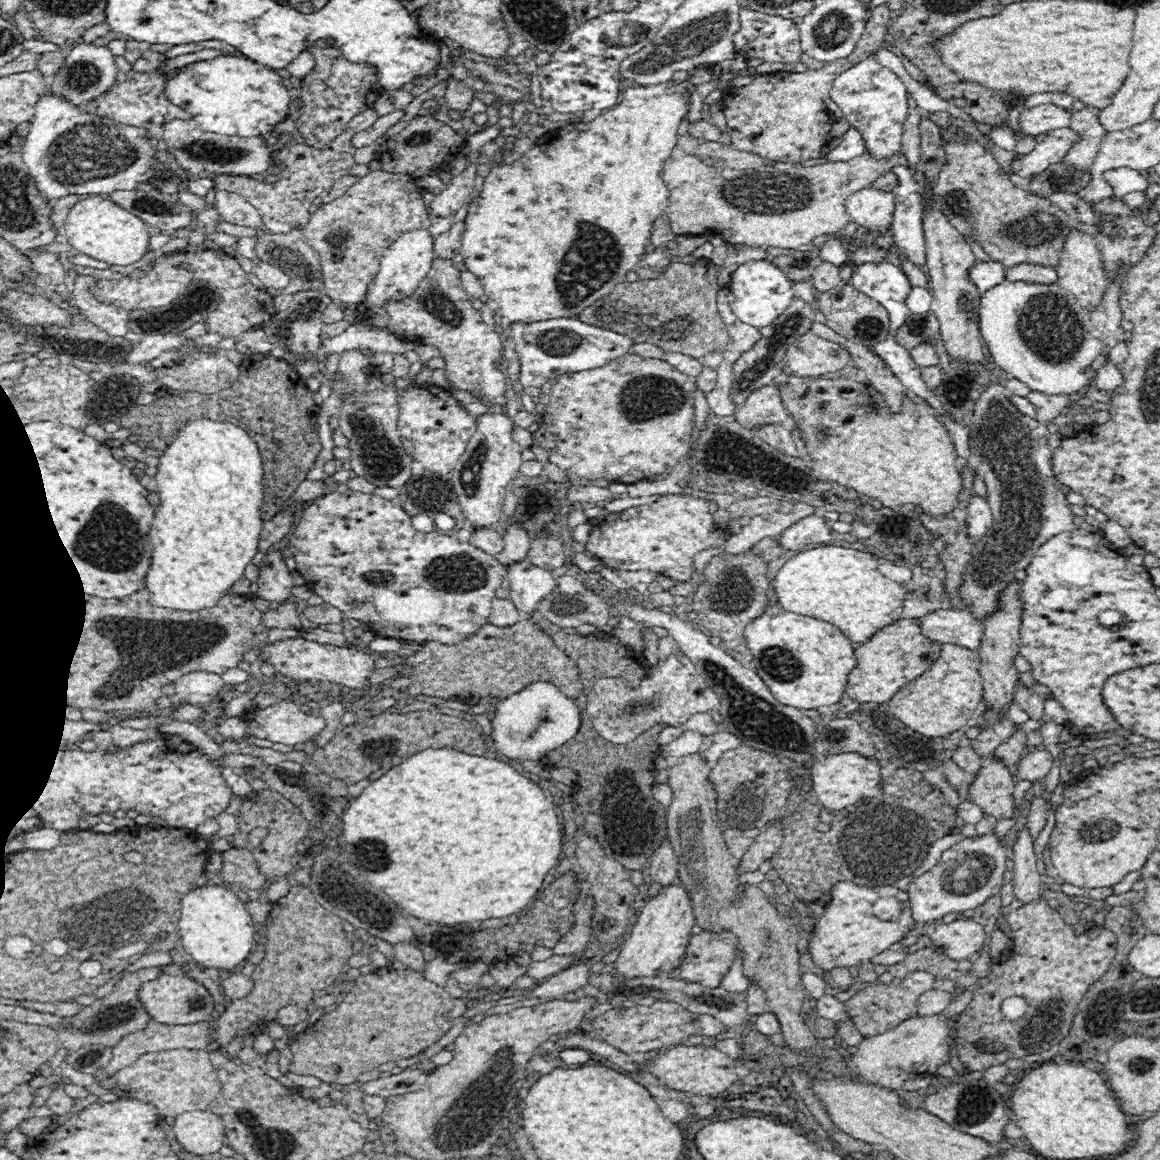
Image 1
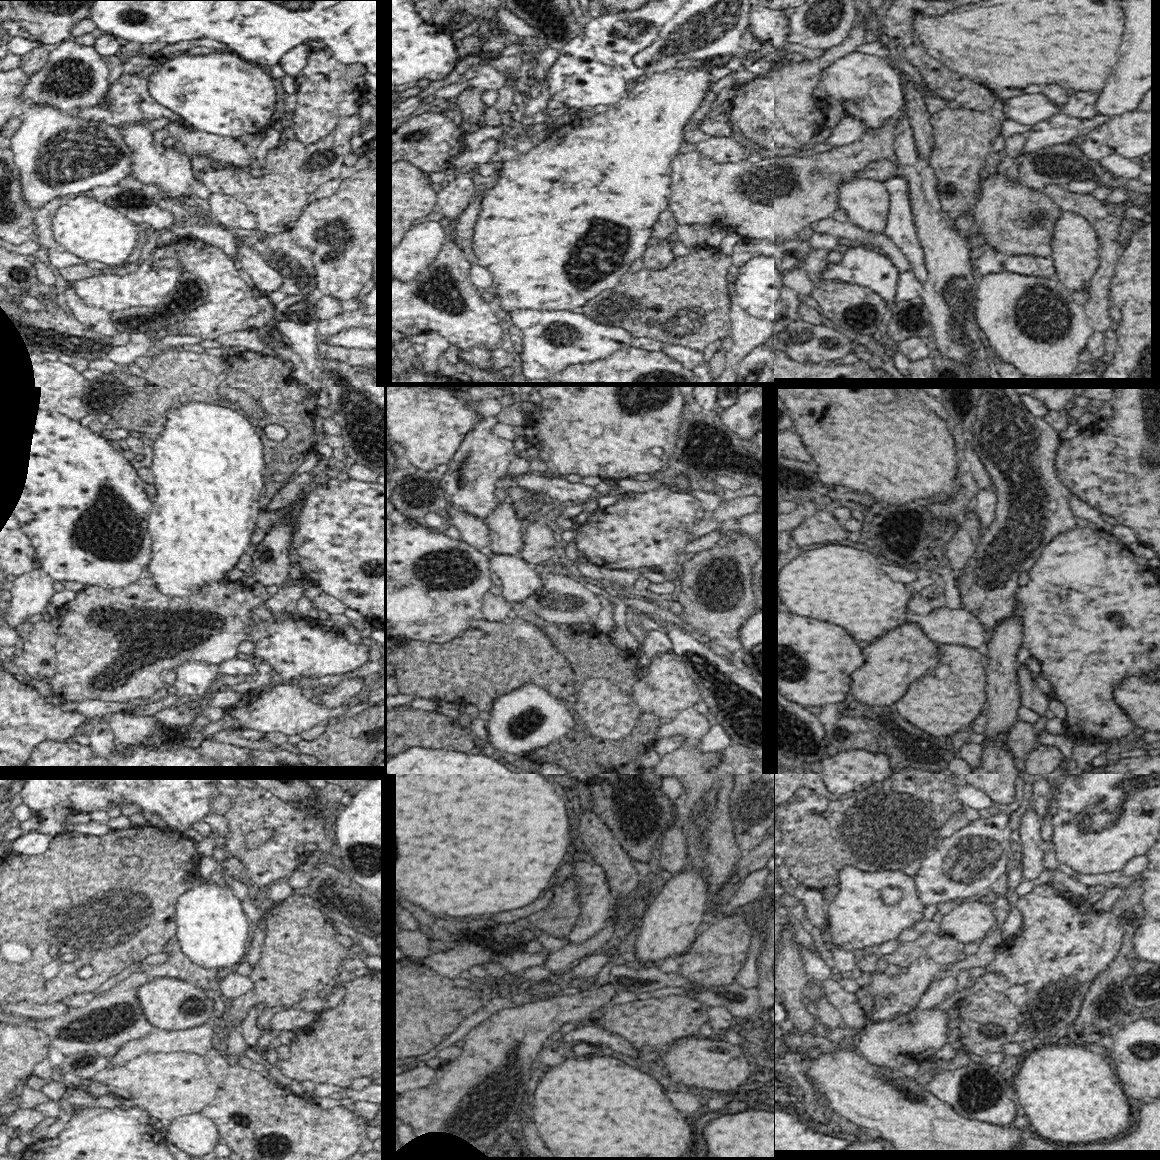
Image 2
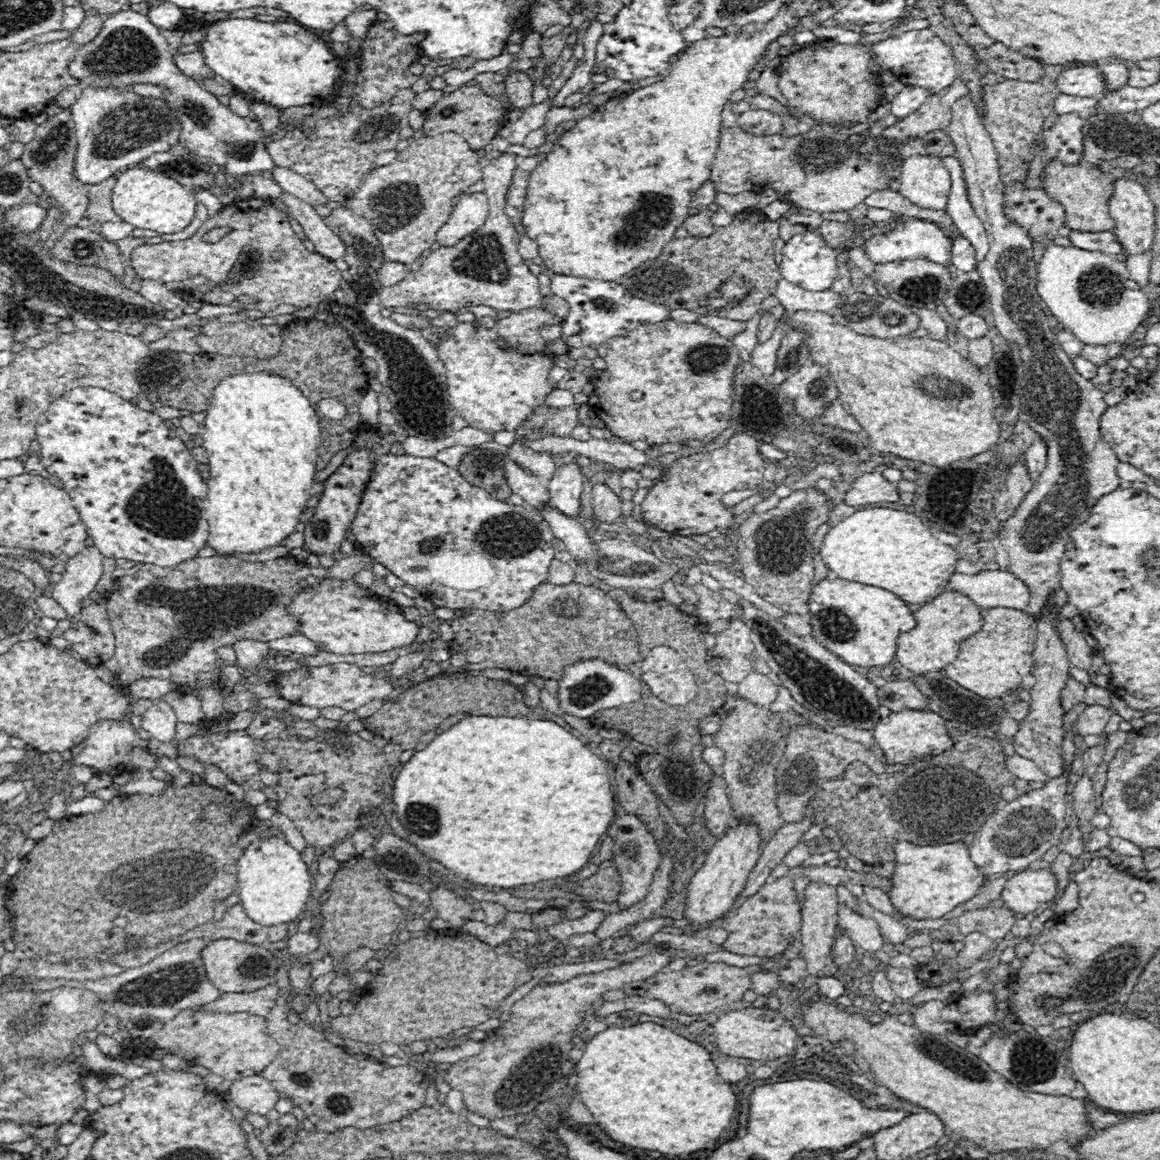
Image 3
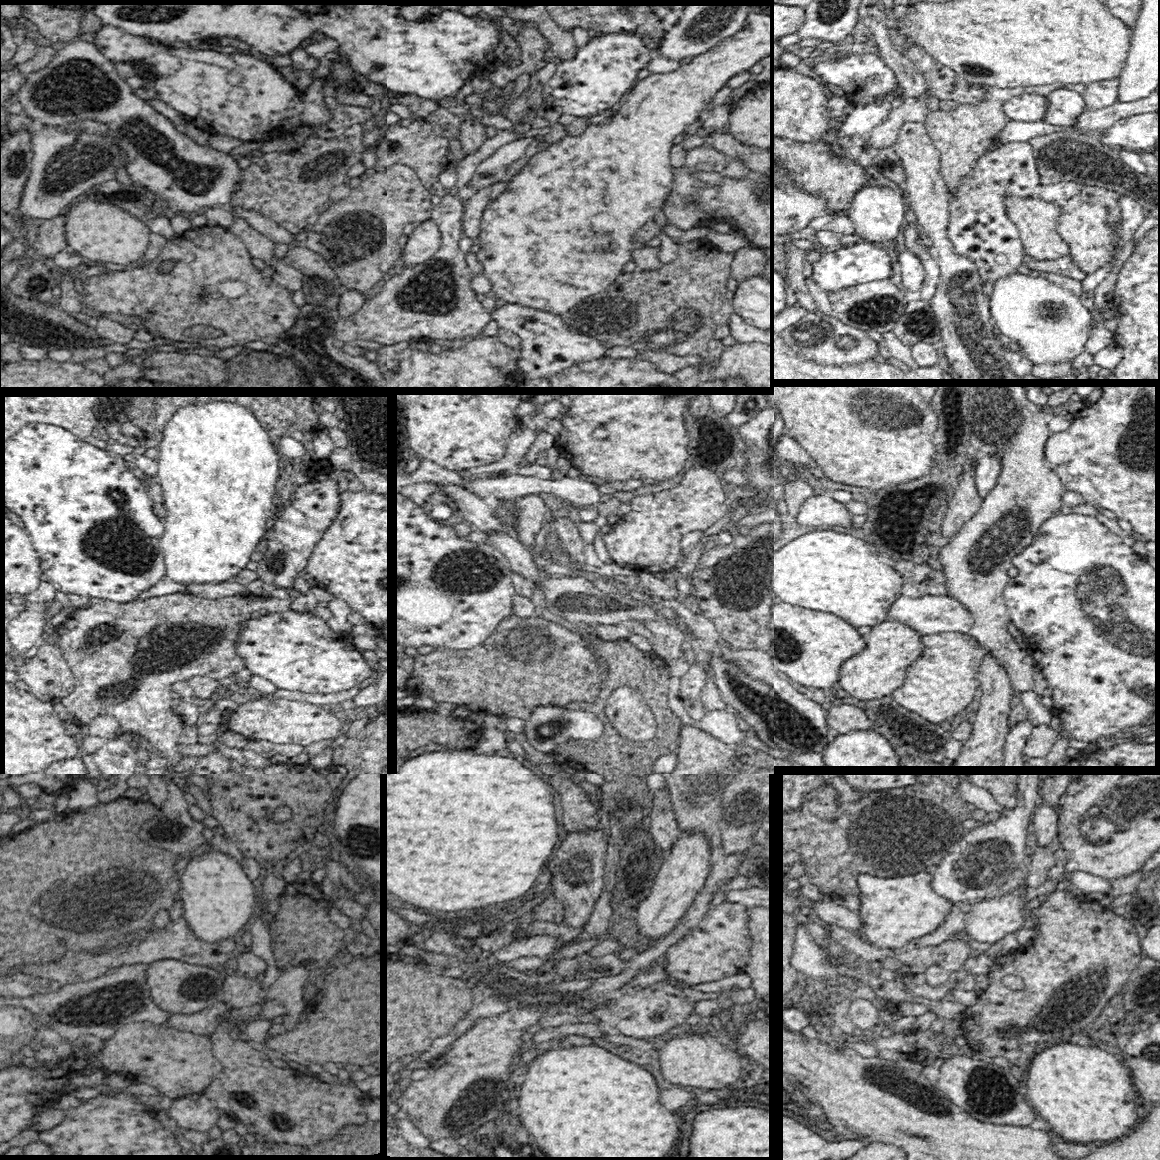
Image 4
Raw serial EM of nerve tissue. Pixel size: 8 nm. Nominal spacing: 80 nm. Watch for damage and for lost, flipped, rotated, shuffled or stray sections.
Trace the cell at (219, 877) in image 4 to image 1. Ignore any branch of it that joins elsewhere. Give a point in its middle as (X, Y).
(216, 929)

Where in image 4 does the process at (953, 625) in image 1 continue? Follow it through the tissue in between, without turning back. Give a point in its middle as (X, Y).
(929, 614)

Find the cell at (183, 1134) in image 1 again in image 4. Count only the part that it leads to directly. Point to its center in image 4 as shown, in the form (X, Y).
(197, 1114)

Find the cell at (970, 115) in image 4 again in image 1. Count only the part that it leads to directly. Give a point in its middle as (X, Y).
(1014, 227)

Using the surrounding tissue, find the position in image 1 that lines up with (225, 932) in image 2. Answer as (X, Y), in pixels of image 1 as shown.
(231, 925)

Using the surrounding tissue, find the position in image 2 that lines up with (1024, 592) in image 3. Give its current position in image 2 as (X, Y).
(978, 628)

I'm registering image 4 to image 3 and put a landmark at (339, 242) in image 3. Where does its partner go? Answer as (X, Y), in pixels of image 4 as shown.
(292, 276)

